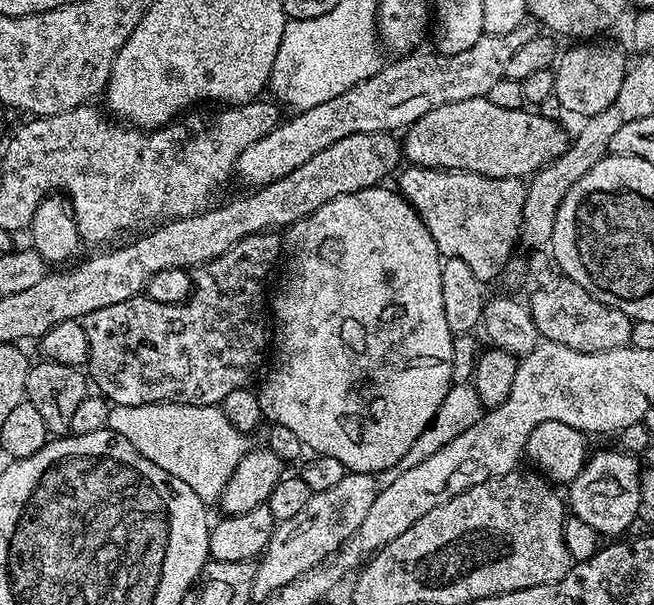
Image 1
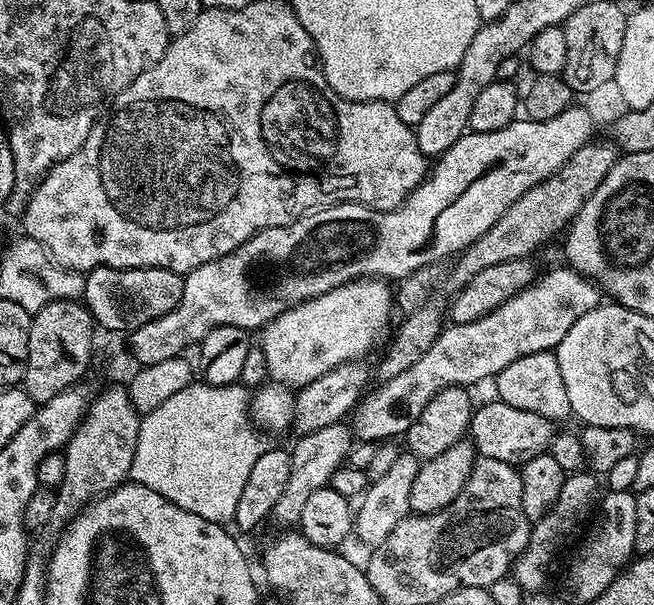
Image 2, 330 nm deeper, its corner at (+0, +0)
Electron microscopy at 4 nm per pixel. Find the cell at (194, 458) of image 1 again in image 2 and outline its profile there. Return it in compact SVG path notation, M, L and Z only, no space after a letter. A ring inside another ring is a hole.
M203 382L188 384L178 394L173 394L158 406L158 410L143 413L138 430L138 446L134 446L134 462L128 475L131 483L146 486L154 494L162 494L174 506L198 514L215 524L227 525L234 521L234 510L238 510L238 498L253 468L254 462L270 446L265 433L257 428L250 411L250 392L237 382L230 386L210 386Z

